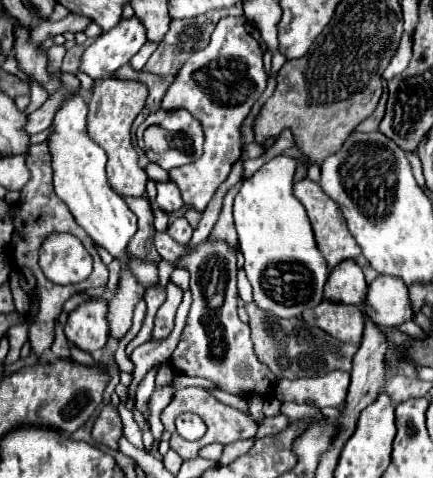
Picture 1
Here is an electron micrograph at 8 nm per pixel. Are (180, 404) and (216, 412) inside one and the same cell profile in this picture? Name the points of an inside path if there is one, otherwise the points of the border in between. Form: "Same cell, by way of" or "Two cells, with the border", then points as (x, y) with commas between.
Same cell, by way of (198, 402)

